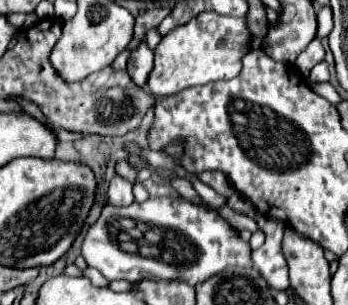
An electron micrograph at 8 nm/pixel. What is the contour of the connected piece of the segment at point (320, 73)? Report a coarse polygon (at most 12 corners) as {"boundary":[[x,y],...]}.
{"boundary":[[321,61],[309,73],[309,81],[329,81],[327,63]]}

